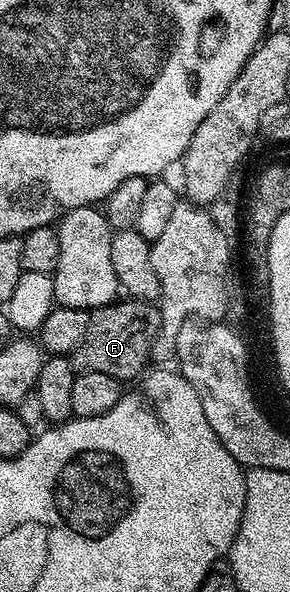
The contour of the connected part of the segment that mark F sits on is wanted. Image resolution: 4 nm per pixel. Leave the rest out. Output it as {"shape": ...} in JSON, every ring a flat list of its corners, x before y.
{"shape":[[127,297,124,300,124,303,116,301,90,312,89,329,85,329,81,345,73,352,76,372,109,373,109,377,120,381,135,381,144,374,143,366,147,358,152,358,155,340,159,337,159,308,155,303,146,303,140,299]]}

